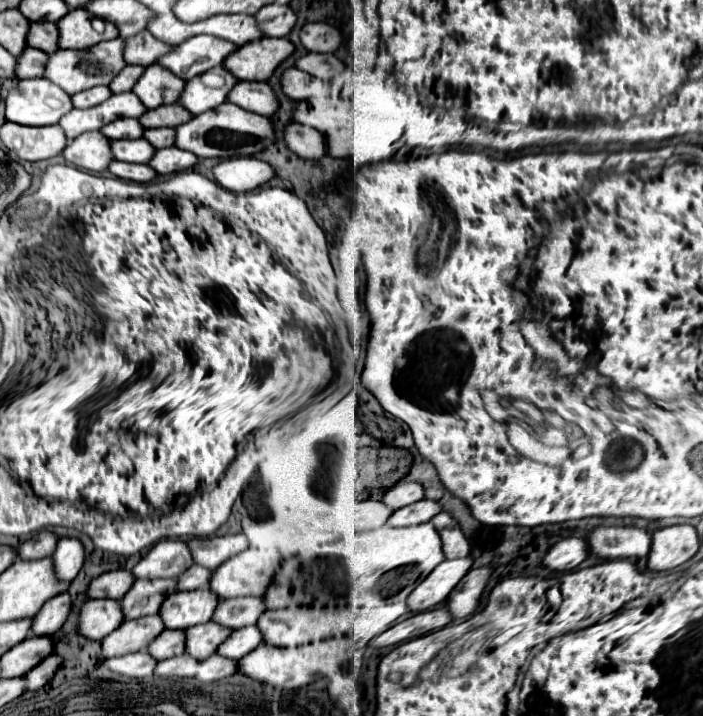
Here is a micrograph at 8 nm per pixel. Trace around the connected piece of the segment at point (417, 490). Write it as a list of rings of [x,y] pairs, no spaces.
[[[400,481],[392,489],[388,489],[388,493],[384,495],[382,501],[390,509],[396,511],[396,509],[406,507],[406,505],[412,505],[412,503],[416,503],[420,499],[424,499],[424,487],[420,483],[404,483],[404,481]]]

